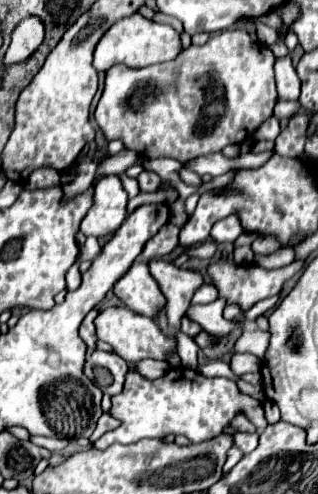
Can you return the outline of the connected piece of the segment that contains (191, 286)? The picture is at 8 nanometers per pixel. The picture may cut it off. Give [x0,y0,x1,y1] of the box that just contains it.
[148,259,204,333]

